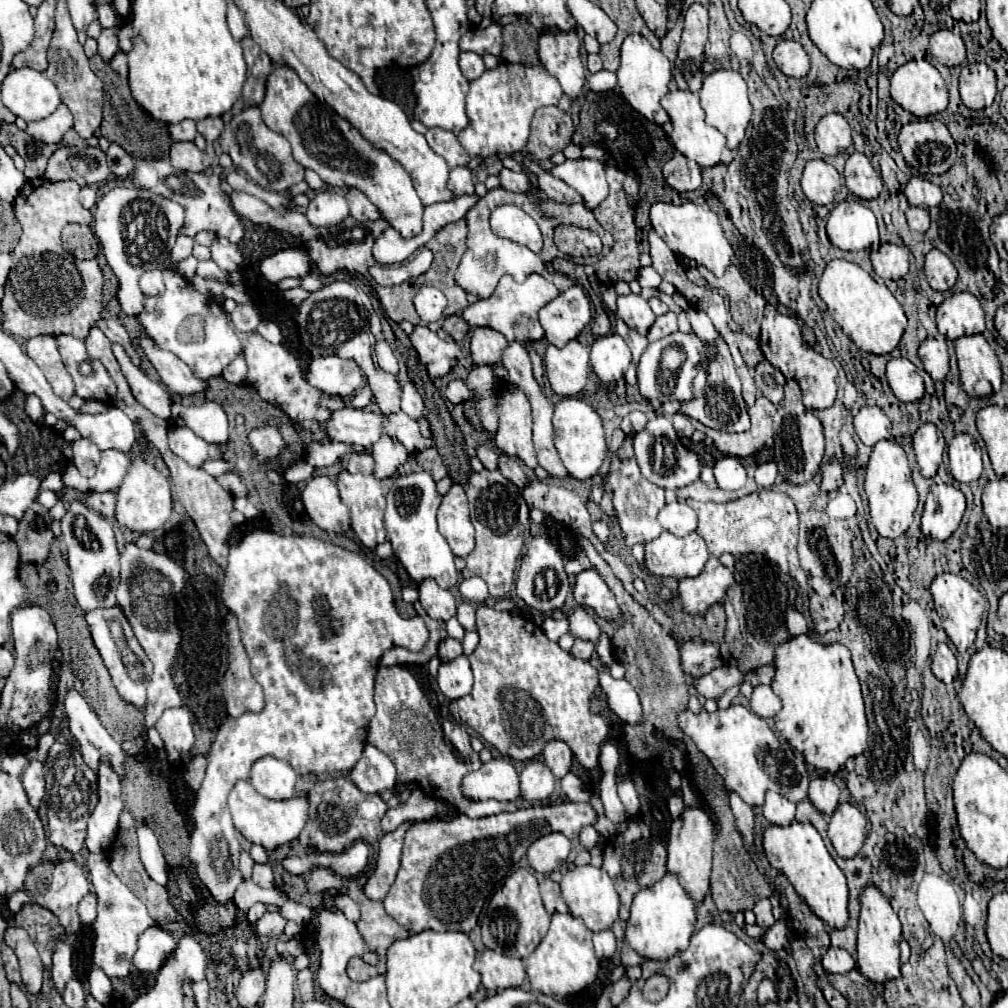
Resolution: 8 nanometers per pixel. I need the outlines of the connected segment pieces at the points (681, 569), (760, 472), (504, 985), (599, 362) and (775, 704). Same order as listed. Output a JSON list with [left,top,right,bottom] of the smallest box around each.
[[644,531,710,579],[756,461,778,489],[474,949,526,993],[590,333,630,383],[750,685,782,717]]

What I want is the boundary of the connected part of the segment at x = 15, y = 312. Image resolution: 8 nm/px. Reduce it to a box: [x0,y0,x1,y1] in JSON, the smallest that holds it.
[2,181,104,339]

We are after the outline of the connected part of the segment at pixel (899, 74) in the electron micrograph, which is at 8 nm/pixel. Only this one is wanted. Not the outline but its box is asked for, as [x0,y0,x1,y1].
[890,59,948,117]

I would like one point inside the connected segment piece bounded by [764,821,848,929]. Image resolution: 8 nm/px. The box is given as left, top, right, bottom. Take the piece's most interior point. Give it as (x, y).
(798, 851)

